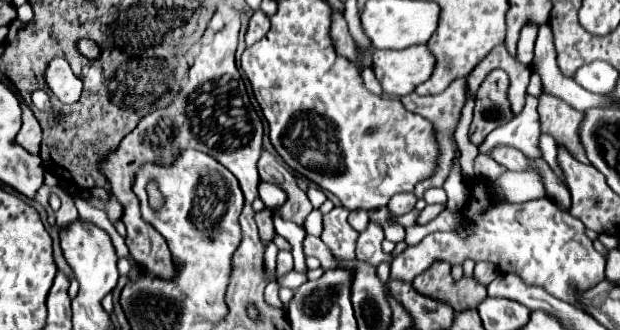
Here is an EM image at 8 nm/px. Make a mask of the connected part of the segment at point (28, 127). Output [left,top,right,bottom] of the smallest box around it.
[16,99,41,155]

